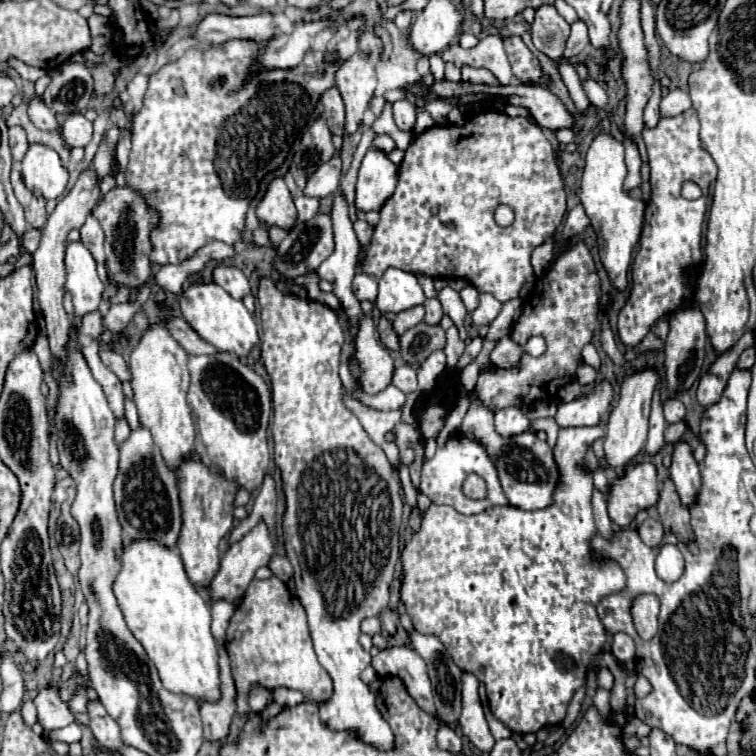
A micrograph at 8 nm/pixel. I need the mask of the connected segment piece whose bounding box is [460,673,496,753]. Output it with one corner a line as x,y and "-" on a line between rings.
470,673
462,675
462,715
460,715
460,729
470,739
474,747
482,753
490,753
492,745
496,743
492,733
488,731
484,711
478,699
478,679

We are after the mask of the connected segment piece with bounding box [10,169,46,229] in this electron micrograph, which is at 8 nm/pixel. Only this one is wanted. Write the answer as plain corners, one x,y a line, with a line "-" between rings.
12,169
12,187
14,187
14,193
16,193
16,199
18,203
22,205
24,209
24,215
26,215
26,221
30,227
34,229
42,229
44,223
46,223
46,201
42,197
36,197
26,185
24,185
24,179
22,179
22,173
18,169

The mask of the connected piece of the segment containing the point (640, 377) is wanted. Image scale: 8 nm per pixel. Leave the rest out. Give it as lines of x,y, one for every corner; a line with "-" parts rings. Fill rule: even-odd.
646,367
646,369
640,369
636,373
626,375
624,381
622,381
622,385
620,385
620,399
618,399
616,407
612,409
612,413
610,413
610,421
606,425
606,439
604,439
606,461
608,461
608,465
612,469
616,469
618,475
622,475
622,471
628,467
628,463
644,447
646,433
648,433
650,401
652,401
652,393
654,393
656,381
658,381
656,369

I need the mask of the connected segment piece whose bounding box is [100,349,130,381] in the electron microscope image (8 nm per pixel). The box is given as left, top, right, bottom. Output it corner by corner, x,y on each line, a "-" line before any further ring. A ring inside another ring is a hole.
100,349
100,359
102,363
112,369
120,381
128,381
130,379
130,373
128,373
128,367
126,367
126,361
122,359
120,353
112,351
112,349

